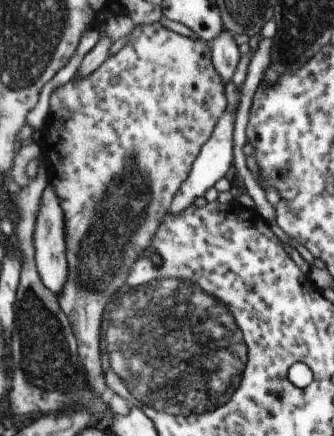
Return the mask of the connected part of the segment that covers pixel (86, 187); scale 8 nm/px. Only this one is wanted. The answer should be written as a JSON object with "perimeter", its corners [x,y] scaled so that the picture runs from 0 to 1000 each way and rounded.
{"perimeter":[[[476,48],[452,55],[401,57],[392,73],[374,83],[374,103],[347,124],[320,131],[263,177],[254,181],[216,179],[162,204],[150,216],[144,259],[129,289],[114,298],[120,323],[111,333],[123,353],[135,353],[129,385],[147,420],[162,427],[192,495],[192,562],[204,622],[174,693],[225,764],[237,823],[251,839],[251,858],[260,860],[263,890],[293,911],[317,890],[308,844],[299,839],[299,782],[314,709],[374,661],[371,647],[395,606],[413,592],[449,583],[449,564],[455,562],[455,546],[467,541],[467,528],[479,523],[491,495],[509,486],[512,463],[524,456],[524,445],[536,440],[542,422],[560,413],[563,399],[572,394],[575,372],[596,358],[602,339],[620,330],[635,294],[674,248],[665,183],[647,154],[632,151],[632,140],[626,110],[602,89],[578,92],[578,87],[542,83],[542,78],[494,64]]]}

